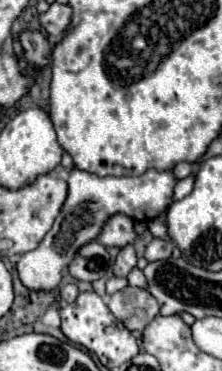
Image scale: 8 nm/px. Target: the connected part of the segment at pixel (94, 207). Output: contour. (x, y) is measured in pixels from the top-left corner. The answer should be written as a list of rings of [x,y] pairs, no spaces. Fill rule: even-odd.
[[[74,168],[68,176],[68,198],[66,198],[54,226],[48,230],[44,240],[38,244],[38,248],[22,254],[16,262],[20,282],[30,292],[44,292],[44,290],[58,288],[64,272],[68,270],[70,262],[76,258],[78,250],[82,246],[86,246],[88,242],[96,240],[98,234],[102,232],[104,224],[114,214],[124,214],[124,216],[136,218],[136,220],[142,220],[142,214],[144,214],[144,222],[150,222],[172,204],[174,184],[176,184],[176,176],[172,170],[150,168],[142,176],[96,178],[88,172],[80,172]],[[84,218],[90,220],[90,224],[86,224]]]

